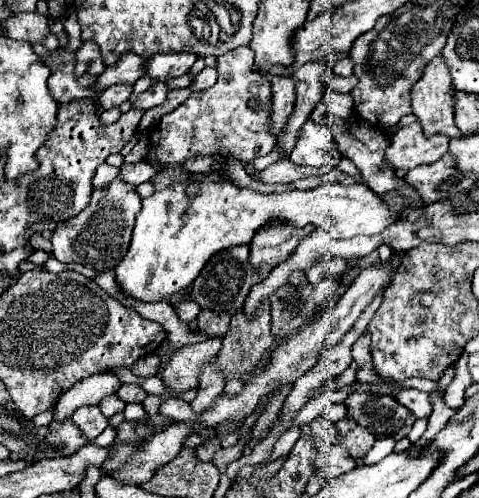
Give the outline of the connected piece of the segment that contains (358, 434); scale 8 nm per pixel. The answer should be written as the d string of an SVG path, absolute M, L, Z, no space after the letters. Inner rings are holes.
M339 420L337 422L337 428L339 428L339 436L341 440L345 440L345 446L349 448L349 454L353 460L363 460L365 454L373 448L375 444L375 438L369 430L357 426L353 420Z

